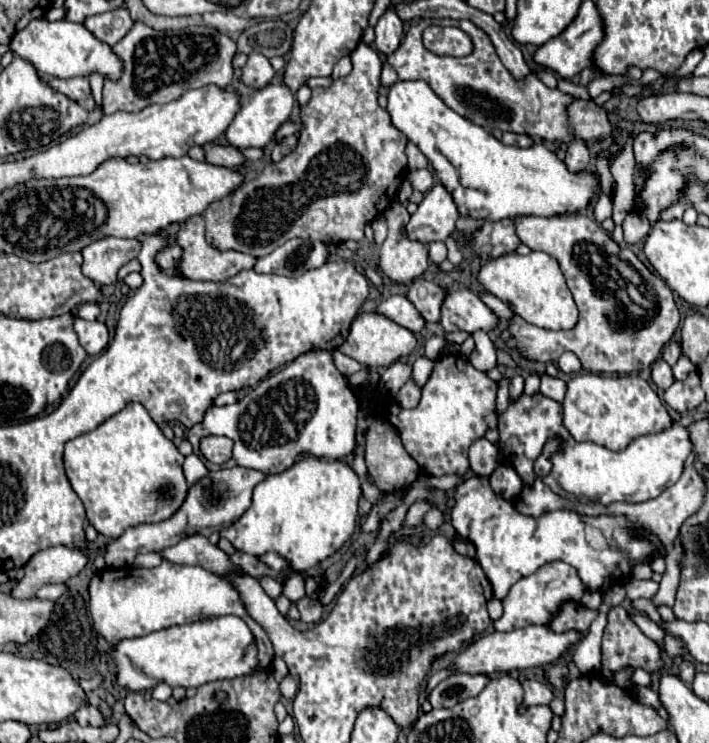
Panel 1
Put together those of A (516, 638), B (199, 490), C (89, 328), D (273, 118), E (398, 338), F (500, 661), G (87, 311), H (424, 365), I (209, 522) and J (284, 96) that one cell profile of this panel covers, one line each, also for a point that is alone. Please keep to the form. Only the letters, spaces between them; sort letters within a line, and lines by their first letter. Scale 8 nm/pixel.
A F
B I
C
D J
E
G
H

